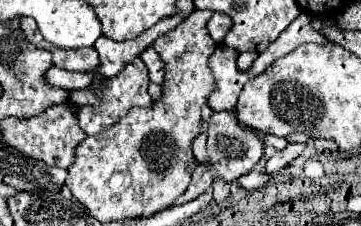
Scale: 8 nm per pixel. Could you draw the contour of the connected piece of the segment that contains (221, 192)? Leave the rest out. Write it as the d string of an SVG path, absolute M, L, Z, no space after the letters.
M217 180L217 182L213 184L213 196L215 196L215 202L217 202L217 204L225 202L225 200L231 196L231 184L225 182L225 180Z

